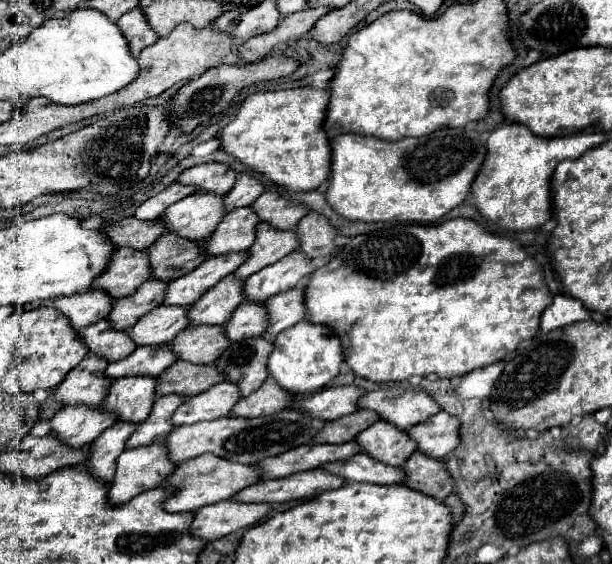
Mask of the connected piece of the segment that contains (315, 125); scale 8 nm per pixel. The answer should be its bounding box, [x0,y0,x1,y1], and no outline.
[219,88,331,192]

